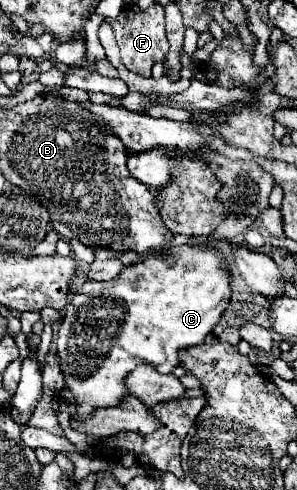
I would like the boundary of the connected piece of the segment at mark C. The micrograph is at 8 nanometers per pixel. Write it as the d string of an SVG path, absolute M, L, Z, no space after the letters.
M173 247L167 253L147 255L141 263L125 267L111 281L87 279L71 293L57 333L59 361L67 389L73 395L75 419L87 419L95 409L115 407L127 397L125 377L139 365L151 365L159 373L173 373L181 365L179 353L191 345L201 345L215 329L221 313L227 309L231 297L231 277L223 257L213 249L201 247Z

